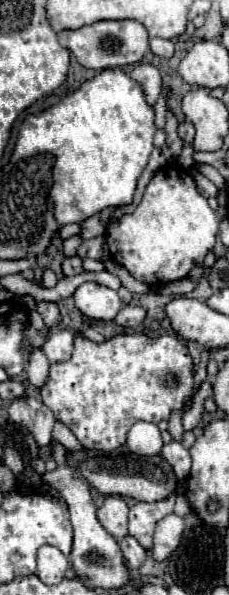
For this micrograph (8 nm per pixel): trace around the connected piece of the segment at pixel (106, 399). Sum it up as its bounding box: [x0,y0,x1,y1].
[41,333,193,453]

